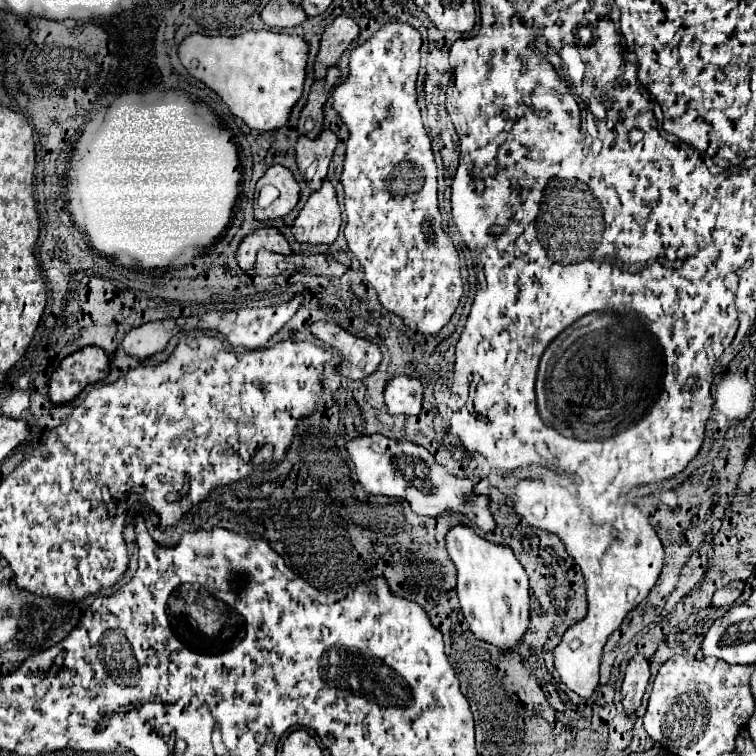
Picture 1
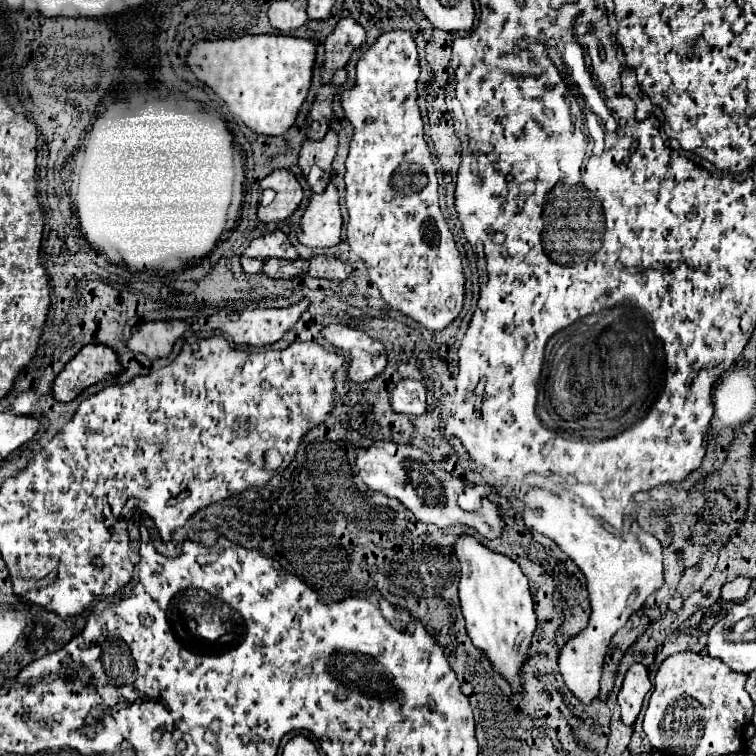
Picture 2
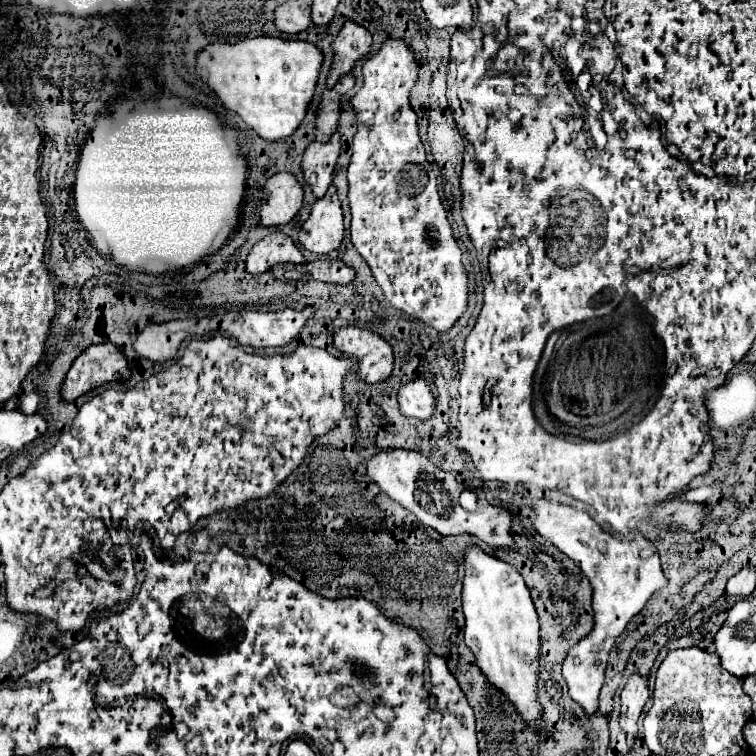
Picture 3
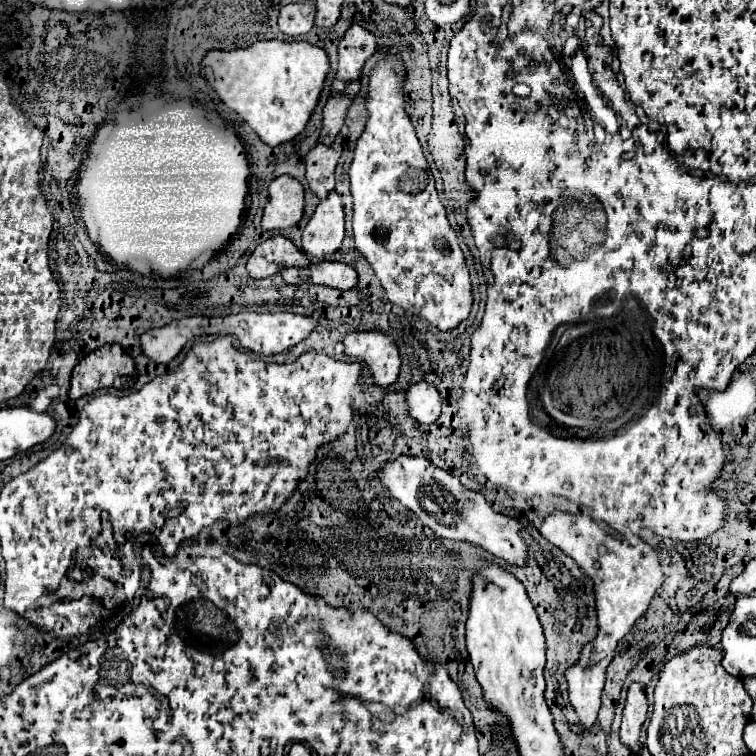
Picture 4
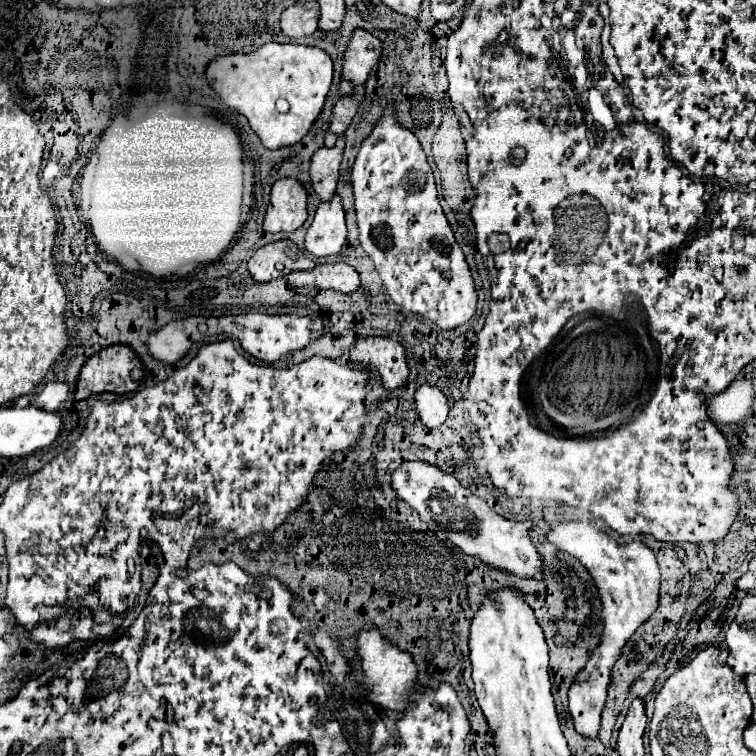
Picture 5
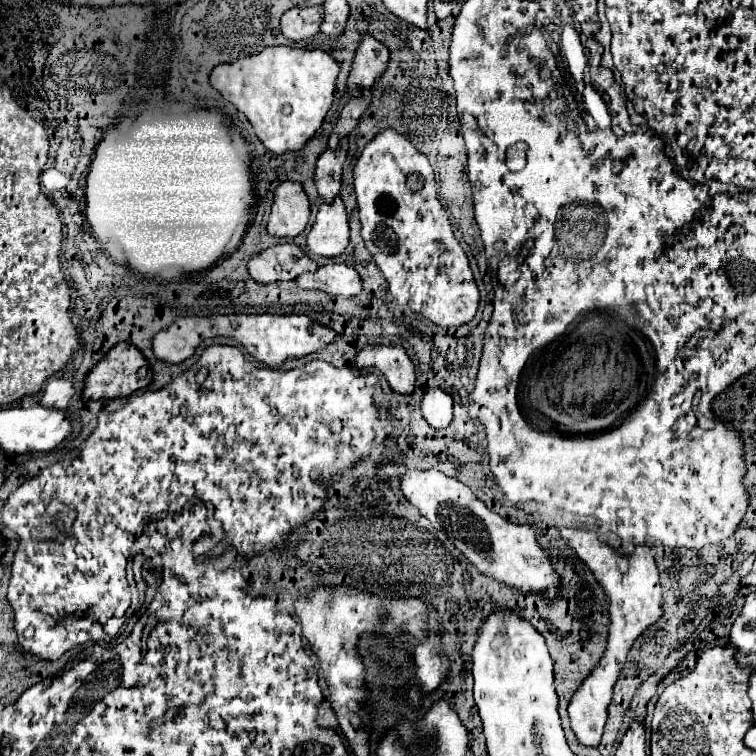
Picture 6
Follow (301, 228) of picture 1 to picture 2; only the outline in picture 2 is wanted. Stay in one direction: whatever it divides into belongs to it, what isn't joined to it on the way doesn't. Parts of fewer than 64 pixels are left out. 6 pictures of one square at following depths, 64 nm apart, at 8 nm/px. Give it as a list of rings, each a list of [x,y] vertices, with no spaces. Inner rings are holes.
[[[332,182],[322,194],[312,196],[296,236],[298,242],[308,248],[330,248],[340,242],[342,214],[338,204],[338,190]]]

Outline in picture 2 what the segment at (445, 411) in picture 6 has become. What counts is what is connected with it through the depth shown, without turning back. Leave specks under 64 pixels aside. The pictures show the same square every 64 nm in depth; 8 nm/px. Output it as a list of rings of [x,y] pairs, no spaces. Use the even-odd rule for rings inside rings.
[[[400,380],[390,392],[390,402],[396,412],[422,416],[426,412],[426,386],[418,380]]]

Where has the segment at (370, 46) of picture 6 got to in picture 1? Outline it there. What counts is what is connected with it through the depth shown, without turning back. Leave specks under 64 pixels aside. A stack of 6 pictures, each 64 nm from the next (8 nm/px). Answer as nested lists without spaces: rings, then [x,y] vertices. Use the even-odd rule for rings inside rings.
[[[338,16],[326,28],[326,32],[320,40],[320,52],[318,52],[318,58],[314,64],[314,72],[316,72],[318,80],[322,80],[326,76],[328,68],[338,64],[340,56],[358,38],[358,34],[360,34],[358,24],[348,16]]]

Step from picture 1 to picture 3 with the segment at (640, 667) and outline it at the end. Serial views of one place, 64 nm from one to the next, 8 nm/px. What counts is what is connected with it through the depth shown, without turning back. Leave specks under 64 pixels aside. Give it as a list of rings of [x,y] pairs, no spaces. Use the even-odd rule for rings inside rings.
[[[632,674],[620,694],[622,710],[620,710],[620,728],[626,736],[636,738],[638,734],[638,718],[644,710],[644,704],[648,702],[648,680],[640,674]]]

